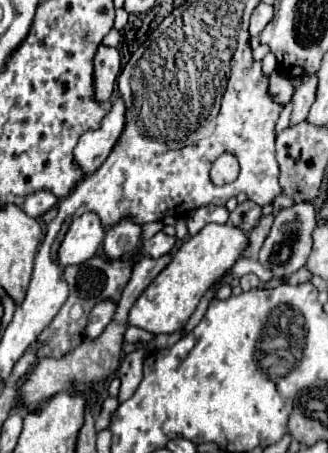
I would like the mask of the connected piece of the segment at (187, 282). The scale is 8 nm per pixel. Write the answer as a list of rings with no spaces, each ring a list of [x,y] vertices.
[[[208,223],[200,233],[186,237],[182,247],[172,257],[170,265],[148,285],[148,289],[138,297],[128,315],[128,325],[142,327],[154,335],[174,333],[190,319],[198,307],[204,293],[232,269],[232,265],[248,249],[248,233],[240,227],[228,223]]]

